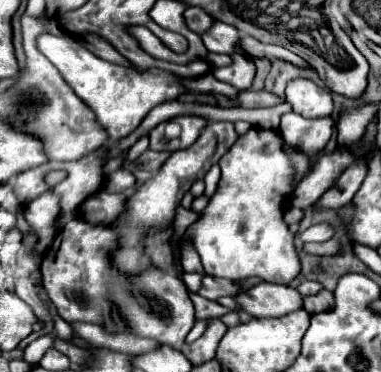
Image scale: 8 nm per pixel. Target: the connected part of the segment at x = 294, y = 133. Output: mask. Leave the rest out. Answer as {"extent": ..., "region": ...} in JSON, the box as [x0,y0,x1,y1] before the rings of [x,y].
{"extent":[279,112,333,158],"region":[[[295,112],[283,114],[279,132],[285,136],[285,142],[313,158],[327,146],[333,132],[333,118],[301,118]]]}

